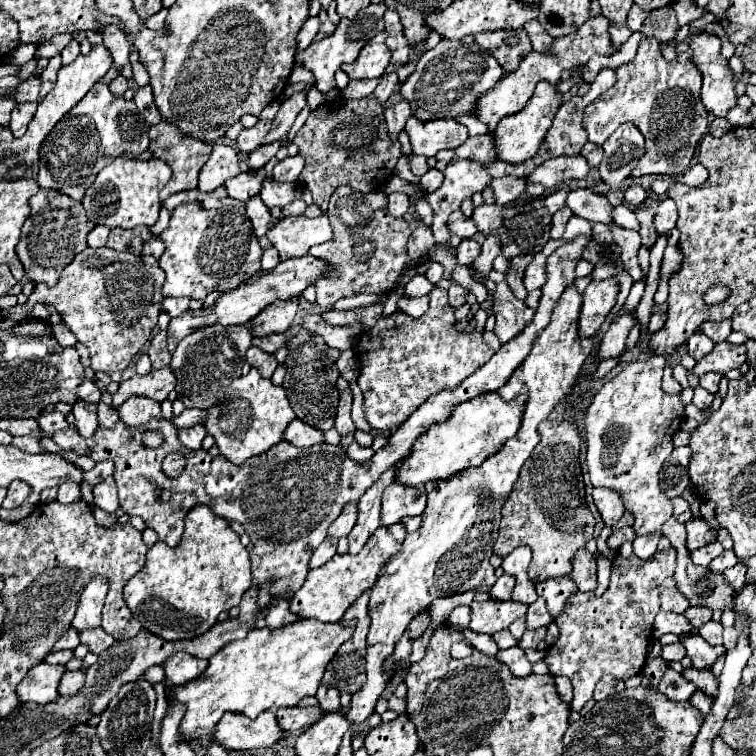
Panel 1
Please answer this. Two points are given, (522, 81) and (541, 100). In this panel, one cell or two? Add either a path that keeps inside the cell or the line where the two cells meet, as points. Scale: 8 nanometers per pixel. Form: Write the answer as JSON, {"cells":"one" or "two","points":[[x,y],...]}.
{"cells":"two","points":[[503,118],[523,111],[528,101],[532,98],[538,83],[547,81],[548,83],[556,84]]}

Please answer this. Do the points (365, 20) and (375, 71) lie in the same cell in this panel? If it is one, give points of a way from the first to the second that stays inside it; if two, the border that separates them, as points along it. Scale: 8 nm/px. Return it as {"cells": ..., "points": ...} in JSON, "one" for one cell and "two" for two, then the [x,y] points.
{"cells":"two","points":[[341,68],[343,64],[353,63],[358,58],[362,47],[372,37],[385,30]]}

